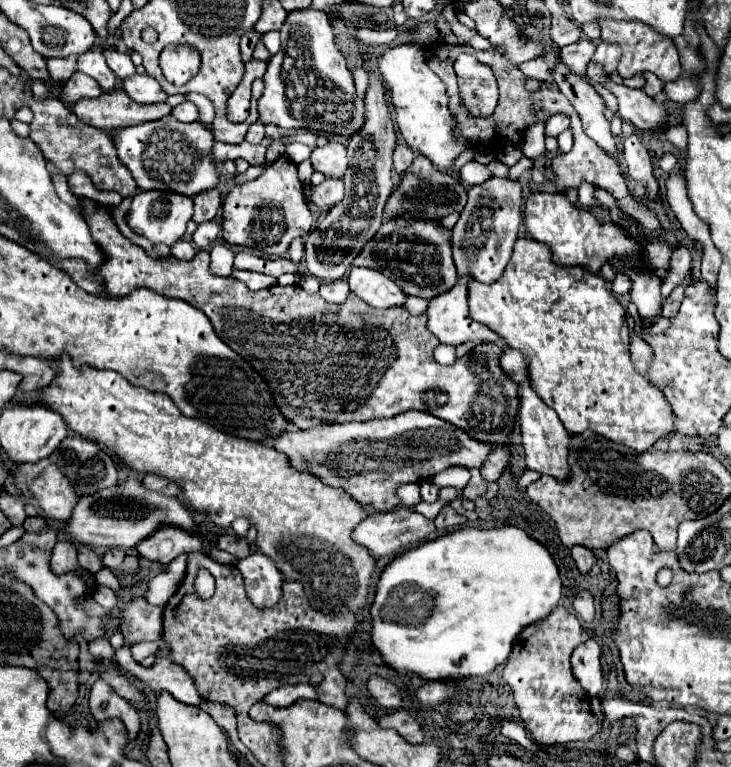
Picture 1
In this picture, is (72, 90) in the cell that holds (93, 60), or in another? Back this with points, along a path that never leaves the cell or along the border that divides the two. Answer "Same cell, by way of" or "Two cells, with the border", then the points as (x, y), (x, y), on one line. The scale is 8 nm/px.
Two cells, with the border (76, 71), (82, 72), (83, 74), (86, 74), (87, 76), (94, 78), (99, 83), (99, 86), (101, 86), (101, 90), (103, 90), (103, 93)

